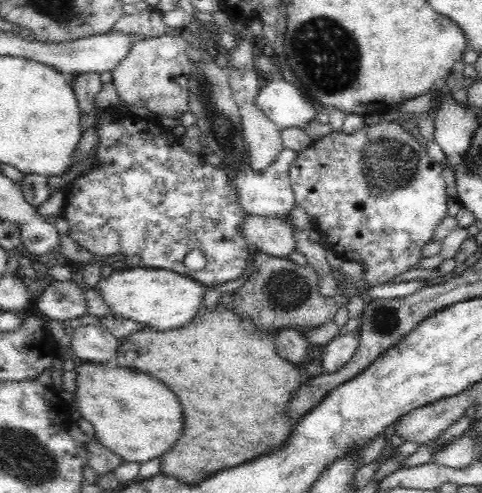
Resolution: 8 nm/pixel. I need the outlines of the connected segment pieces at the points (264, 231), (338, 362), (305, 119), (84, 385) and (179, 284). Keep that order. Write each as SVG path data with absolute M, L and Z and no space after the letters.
M249 216L242 220L242 235L251 248L266 252L270 256L287 258L296 251L296 239L292 225L271 216Z
M357 332L336 336L323 348L322 367L324 372L332 373L344 367L353 358L357 346Z
M263 78L256 105L281 130L292 126L303 129L317 114L296 86L272 78Z
M79 360L76 366L75 400L71 403L71 408L78 408L81 418L92 423L97 441L118 455L123 462L143 463L158 458L166 454L182 436L184 418L180 402L176 394L172 394L161 380L132 368L117 367L113 363L94 364Z
M144 266L125 267L114 270L107 278L100 278L97 286L95 290L101 294L104 303L110 307L116 317L142 323L145 327L152 328L157 332L182 329L190 324L201 312L204 295L209 288L209 286L188 275L172 272L170 269L148 268Z

